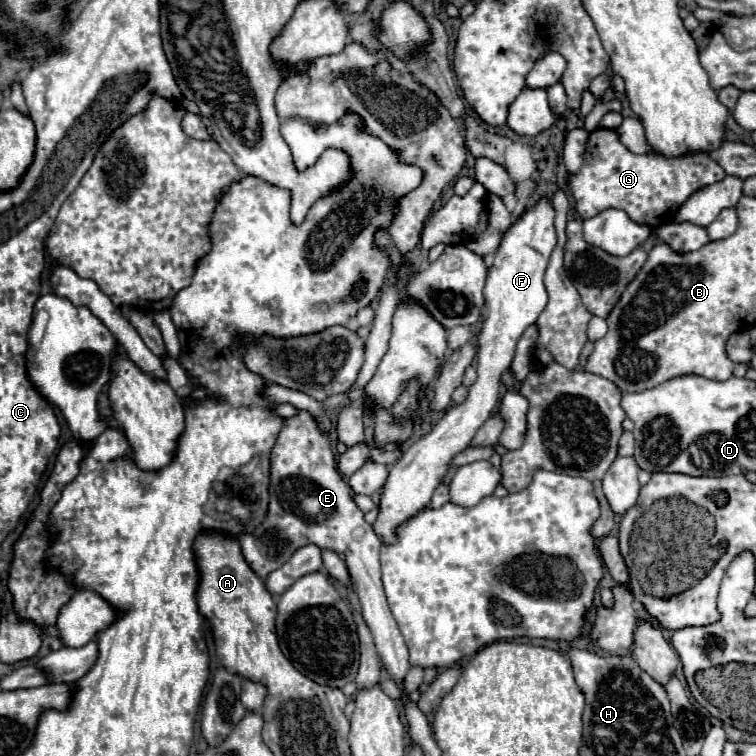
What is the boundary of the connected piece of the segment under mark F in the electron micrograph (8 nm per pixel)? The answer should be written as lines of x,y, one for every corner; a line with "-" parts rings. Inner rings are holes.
542,197
536,207
526,211
506,233
494,255
494,265
488,271
484,297
486,297
486,319
478,335
478,379
470,387
470,395
464,403
446,411
446,415
432,427
430,433
422,435
410,445
398,463
388,469
388,479
380,497
378,519
372,525
382,543
396,543
396,531
402,523
418,515
430,505
434,489
442,483
448,473
448,463
470,447
476,431
496,411
500,393
500,375
510,367
516,351
516,343
526,327
530,327
548,303
548,291
544,287
544,271
552,249
556,247
554,231
554,205
550,197

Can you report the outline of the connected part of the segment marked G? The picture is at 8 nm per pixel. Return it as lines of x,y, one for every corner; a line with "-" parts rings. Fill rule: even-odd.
600,127
590,133
584,165
576,175
568,175
568,185
582,219
590,219
612,207
626,211
632,221
656,229
674,221
676,211
692,193
710,183
722,181
724,177
724,169
706,153
670,159
662,155
636,155
620,143
614,129

